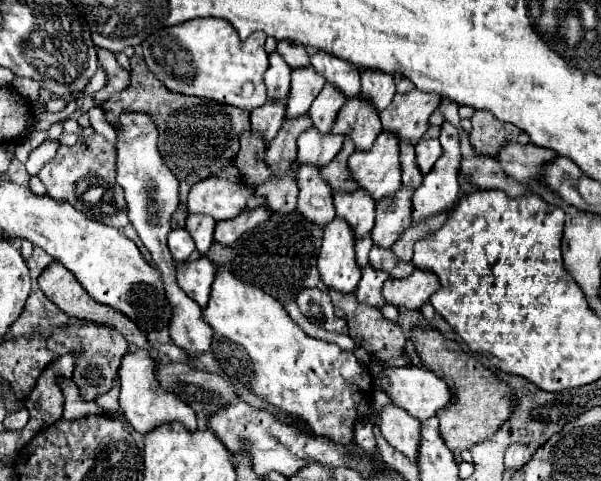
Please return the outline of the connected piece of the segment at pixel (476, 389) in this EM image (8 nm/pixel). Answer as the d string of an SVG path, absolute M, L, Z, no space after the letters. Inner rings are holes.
M416 328L412 332L412 340L416 344L416 350L422 358L422 362L446 384L450 386L454 400L450 402L450 408L444 408L438 412L440 420L440 432L444 432L444 442L446 446L458 454L460 450L472 448L478 442L484 442L492 438L498 428L512 416L514 410L514 398L512 398L512 388L500 380L496 374L486 370L476 358L468 356L456 342L450 342L442 338L442 334L436 328Z

